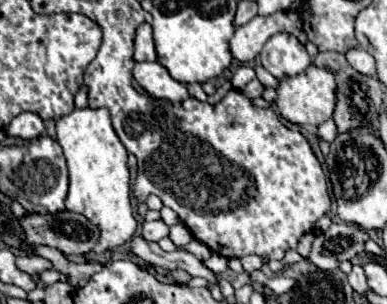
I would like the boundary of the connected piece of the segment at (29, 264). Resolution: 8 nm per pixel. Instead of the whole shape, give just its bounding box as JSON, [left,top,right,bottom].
[17,256,53,272]

